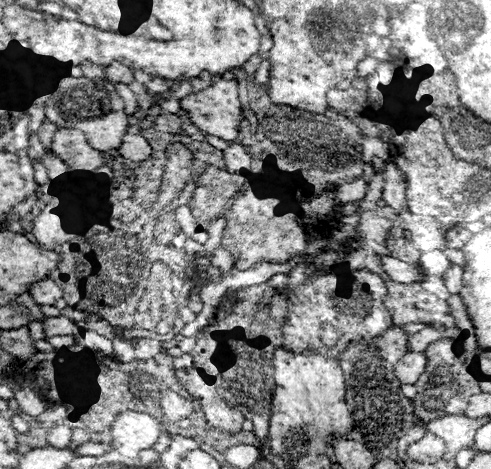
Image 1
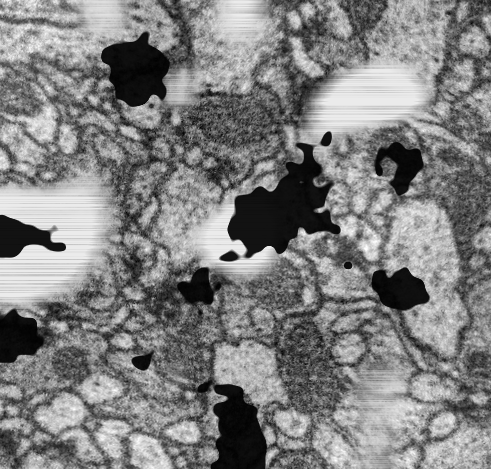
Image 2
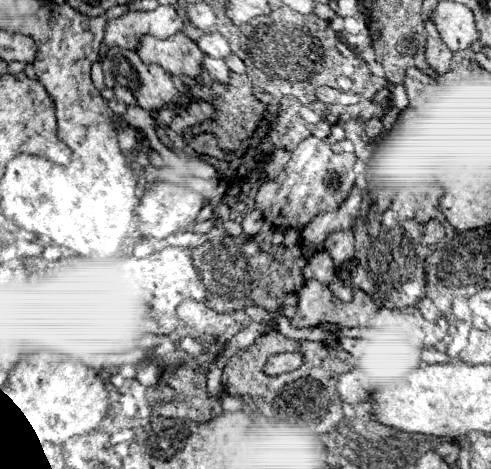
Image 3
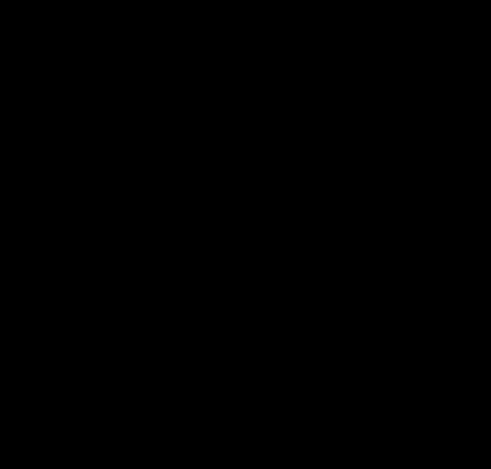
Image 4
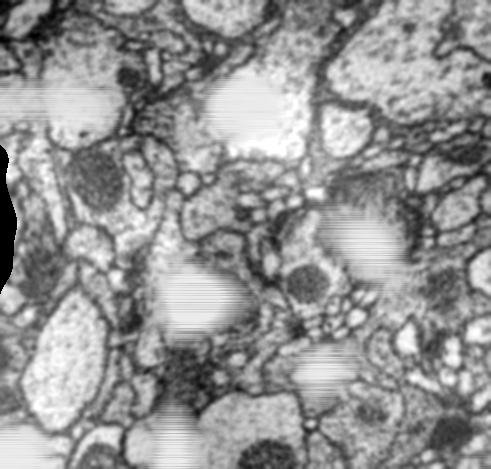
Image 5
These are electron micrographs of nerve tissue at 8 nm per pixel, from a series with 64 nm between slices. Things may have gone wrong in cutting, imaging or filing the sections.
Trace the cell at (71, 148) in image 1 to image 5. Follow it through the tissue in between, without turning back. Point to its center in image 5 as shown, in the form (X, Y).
(458, 208)

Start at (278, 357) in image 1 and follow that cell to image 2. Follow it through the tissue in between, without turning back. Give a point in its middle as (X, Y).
(245, 381)

